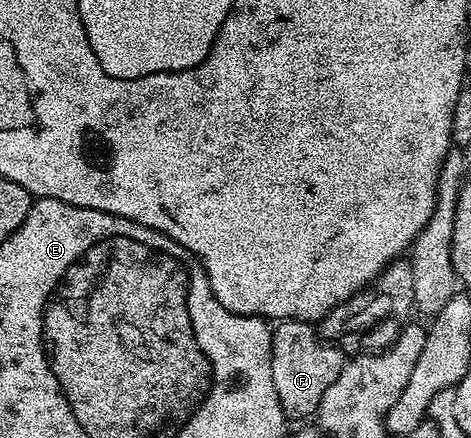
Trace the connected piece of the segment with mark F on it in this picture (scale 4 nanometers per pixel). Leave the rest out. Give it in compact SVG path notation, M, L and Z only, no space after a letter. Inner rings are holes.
M280 320L272 326L274 392L278 392L285 419L311 419L318 404L322 404L322 396L326 396L326 388L338 380L345 364L345 353L337 345L324 341L313 323Z

